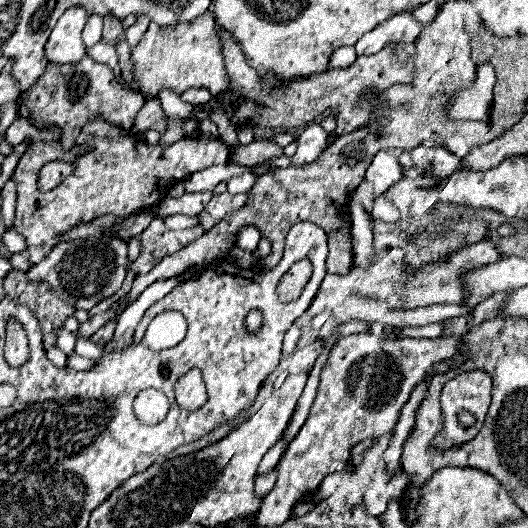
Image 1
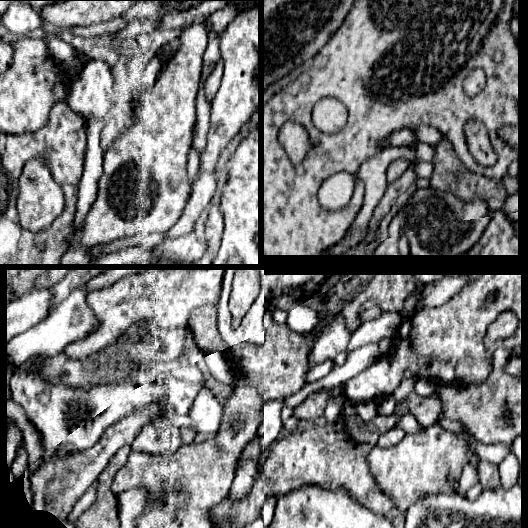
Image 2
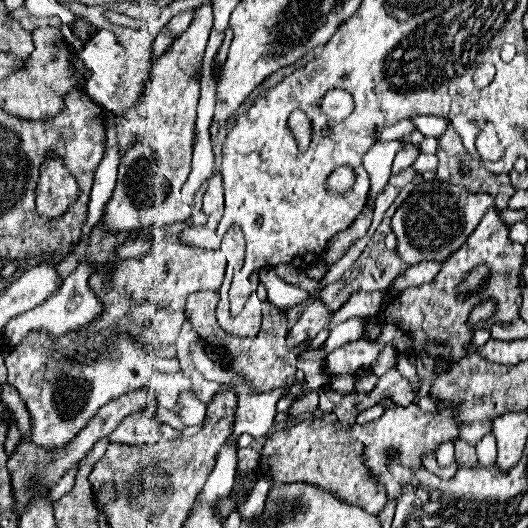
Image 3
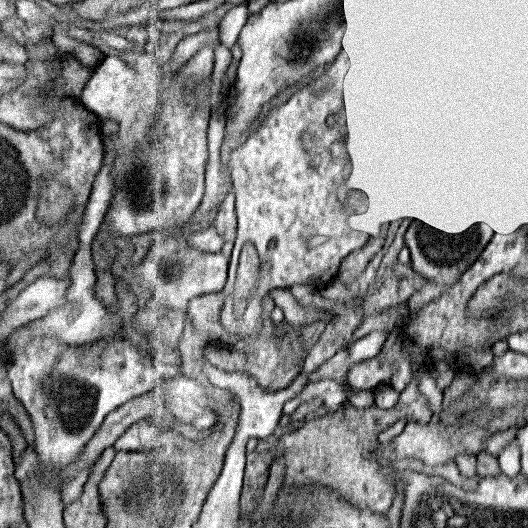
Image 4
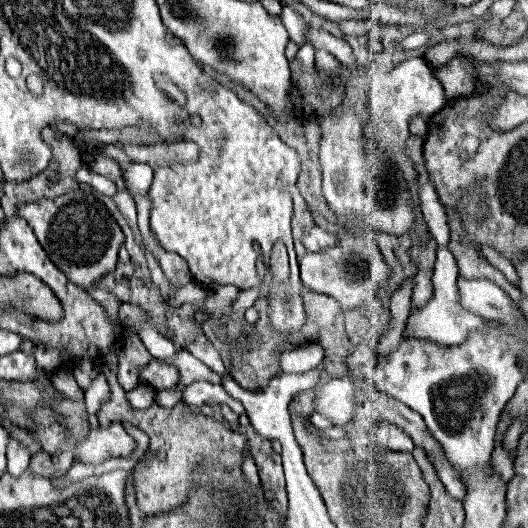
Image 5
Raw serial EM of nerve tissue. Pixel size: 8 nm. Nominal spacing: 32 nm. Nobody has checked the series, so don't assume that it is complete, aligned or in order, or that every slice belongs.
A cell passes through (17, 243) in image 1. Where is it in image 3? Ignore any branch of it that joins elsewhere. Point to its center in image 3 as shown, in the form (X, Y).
(520, 235)

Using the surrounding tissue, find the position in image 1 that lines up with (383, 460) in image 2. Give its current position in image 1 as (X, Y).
(209, 77)

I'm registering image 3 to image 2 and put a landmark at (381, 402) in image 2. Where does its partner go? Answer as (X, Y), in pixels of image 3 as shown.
(361, 379)

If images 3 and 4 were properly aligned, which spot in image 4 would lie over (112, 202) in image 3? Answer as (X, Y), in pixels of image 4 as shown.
(110, 209)

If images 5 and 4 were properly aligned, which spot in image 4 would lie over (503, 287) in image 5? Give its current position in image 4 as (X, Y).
(24, 287)

